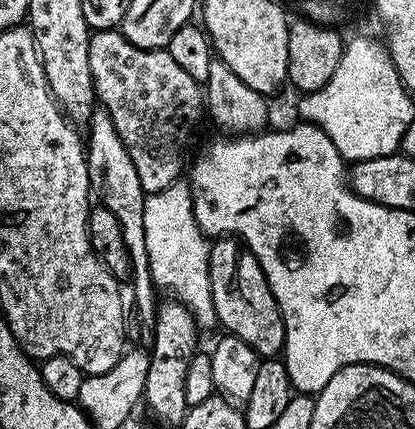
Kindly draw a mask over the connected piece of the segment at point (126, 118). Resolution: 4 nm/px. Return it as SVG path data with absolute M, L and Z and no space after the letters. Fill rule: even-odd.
M111 28L94 31L91 42L91 74L99 104L109 112L119 138L135 164L146 194L162 192L178 183L187 168L185 151L193 140L193 131L206 115L203 88L171 58L167 50L141 48Z

